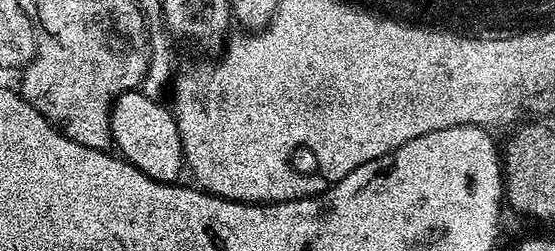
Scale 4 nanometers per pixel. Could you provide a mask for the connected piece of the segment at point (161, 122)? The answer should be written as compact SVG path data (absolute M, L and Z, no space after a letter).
M143 91L122 93L110 111L110 136L115 150L144 175L157 181L177 182L184 173L182 140L178 130L178 120L169 108L153 101Z

